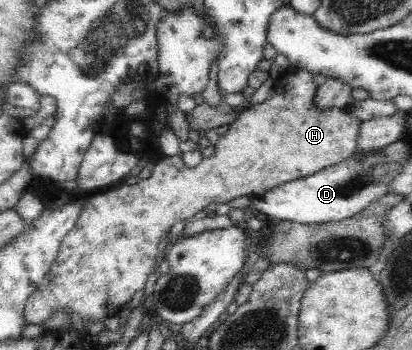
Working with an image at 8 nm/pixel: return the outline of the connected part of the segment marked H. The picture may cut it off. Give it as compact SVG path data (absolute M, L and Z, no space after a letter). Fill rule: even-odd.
M293 68L288 70L285 74L281 76L281 81L283 81L282 86L275 86L274 92L271 95L271 98L267 99L261 105L256 107L246 108L242 113L238 115L236 120L230 125L230 129L224 135L220 137L218 141L215 152L212 156L208 158L203 158L201 163L193 169L188 169L181 159L181 156L178 154L174 156L167 156L166 158L157 162L153 168L153 174L149 179L140 180L138 183L133 185L122 184L119 185L119 189L115 191L114 189L109 189L103 195L96 195L91 197L89 201L84 201L81 205L81 211L79 211L79 217L75 227L72 227L71 231L63 238L63 241L60 243L60 248L53 262L53 265L49 268L46 278L39 284L39 287L30 295L25 307L25 319L26 323L31 325L44 325L47 319L52 317L52 314L56 312L73 312L73 314L78 314L79 317L84 322L104 322L106 319L118 316L120 310L124 305L131 301L134 293L141 291L145 288L145 283L147 283L147 278L151 273L154 273L157 270L157 265L159 263L158 258L158 244L159 242L167 237L167 233L170 231L171 227L175 225L178 221L189 222L191 219L202 216L207 212L207 206L210 203L215 203L219 205L220 203L229 203L233 201L236 197L243 197L247 195L250 197L260 196L264 193L274 190L275 187L283 185L284 183L290 182L294 179L304 178L309 175L314 175L327 167L332 167L338 163L341 163L347 158L351 158L353 153L356 153L356 147L358 146L358 135L360 130L361 122L351 116L347 112L346 108L341 109L330 109L330 110L317 110L314 105L314 96L315 90L318 85L314 82L313 74L308 73L307 71L301 71L299 69ZM107 201L111 205L111 209L115 209L117 213L115 215L107 215Z

